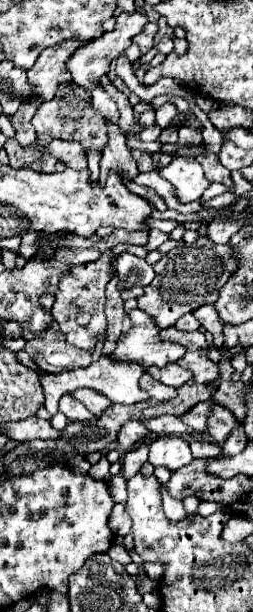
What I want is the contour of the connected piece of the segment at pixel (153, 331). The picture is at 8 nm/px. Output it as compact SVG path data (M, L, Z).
M133 309L131 321L133 321L133 327L117 343L117 349L111 353L113 359L135 361L145 367L157 365L161 369L169 363L177 363L185 355L187 351L185 345L159 339L161 329L155 327L155 321L145 311Z

